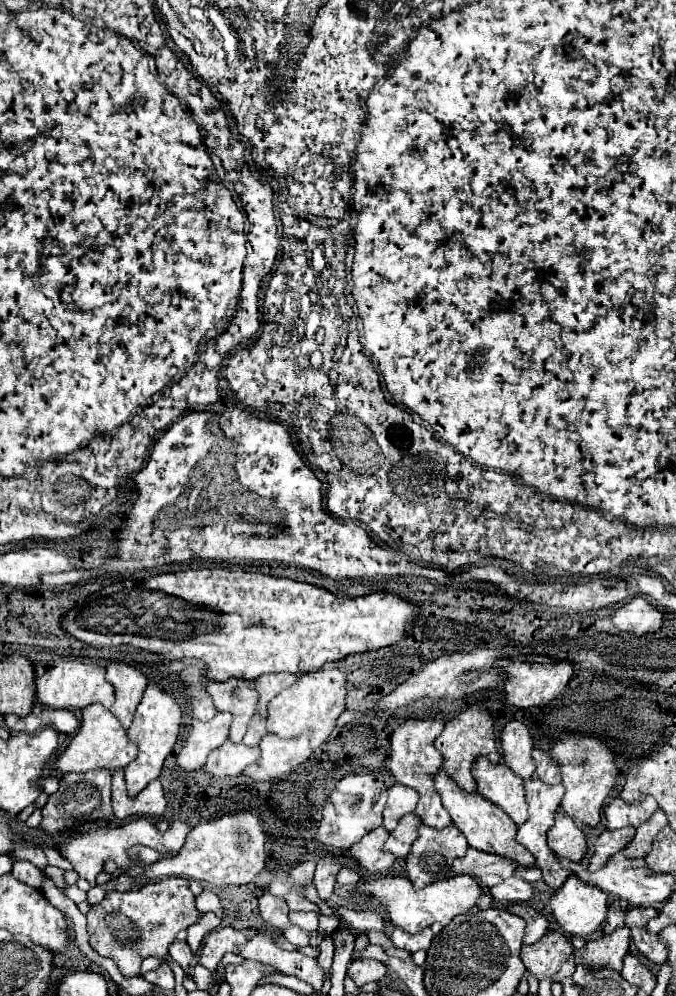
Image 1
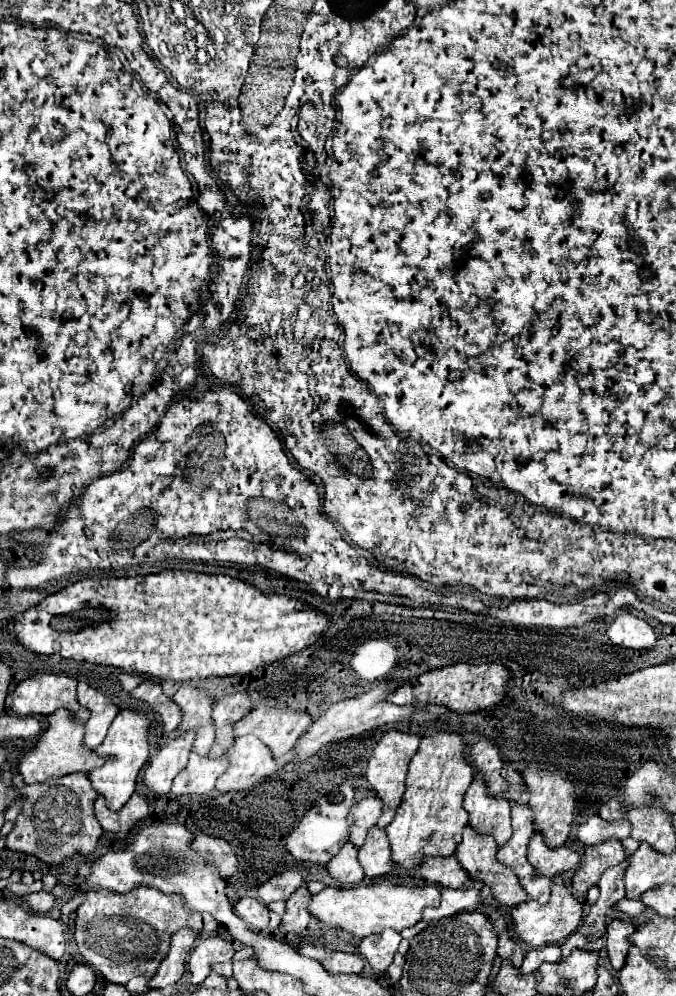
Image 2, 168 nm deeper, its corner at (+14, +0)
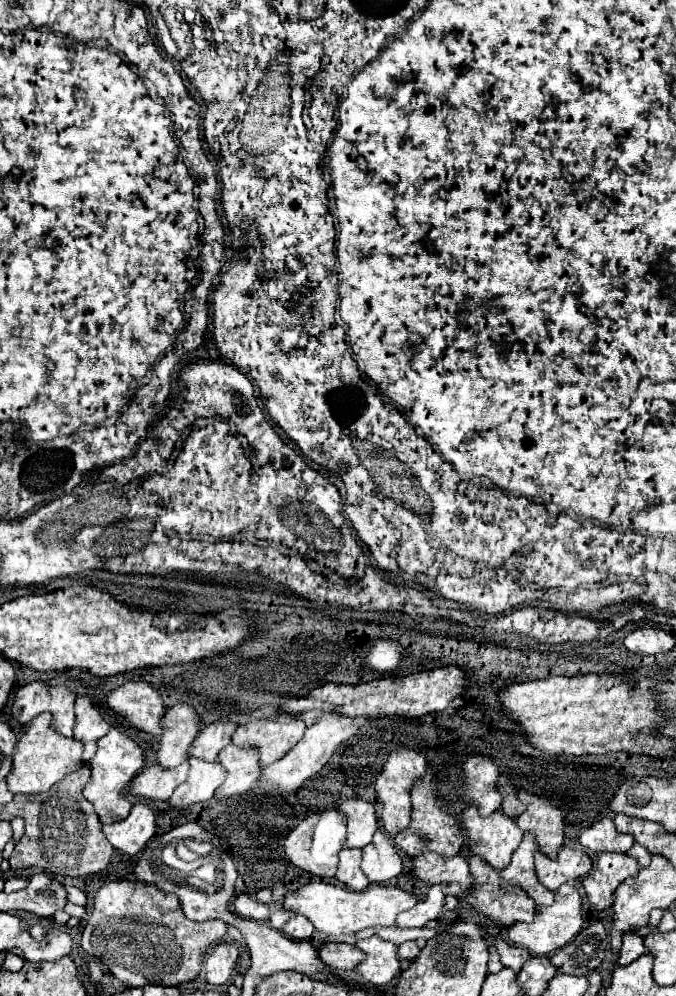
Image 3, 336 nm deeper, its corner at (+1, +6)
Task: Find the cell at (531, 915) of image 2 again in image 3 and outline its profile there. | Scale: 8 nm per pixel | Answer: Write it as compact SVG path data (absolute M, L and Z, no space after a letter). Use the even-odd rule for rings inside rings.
M563 884L555 892L555 902L545 908L537 908L535 920L531 924L513 924L509 928L509 940L517 946L527 948L531 954L539 956L551 956L557 948L565 946L571 938L577 936L577 932L583 928L585 916L583 916L583 900L573 884Z

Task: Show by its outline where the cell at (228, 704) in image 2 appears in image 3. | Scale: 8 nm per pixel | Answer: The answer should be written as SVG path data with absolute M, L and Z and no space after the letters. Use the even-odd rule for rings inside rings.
M211 722L207 724L197 740L193 742L193 748L189 750L189 756L203 758L207 762L215 762L221 748L225 748L231 742L231 734L237 730L235 722Z

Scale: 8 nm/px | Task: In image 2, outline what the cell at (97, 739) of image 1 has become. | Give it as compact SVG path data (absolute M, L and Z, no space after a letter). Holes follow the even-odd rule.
M56 710L56 712L48 714L38 742L34 746L30 746L18 760L18 774L22 776L22 780L26 784L42 784L48 778L60 778L60 776L74 774L74 772L88 774L96 766L100 766L102 760L96 758L96 752L84 750L82 732L84 732L84 726L76 724L72 714L68 714L66 710Z

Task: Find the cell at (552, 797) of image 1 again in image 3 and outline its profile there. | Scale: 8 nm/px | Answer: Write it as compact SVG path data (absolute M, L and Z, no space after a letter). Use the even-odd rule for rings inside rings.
M525 834L519 848L513 852L511 864L501 870L501 878L511 882L511 884L517 884L519 888L523 888L537 904L549 906L555 900L555 892L549 892L549 888L545 888L537 880L535 862L533 862L535 850L537 850L537 842L533 840L533 836Z

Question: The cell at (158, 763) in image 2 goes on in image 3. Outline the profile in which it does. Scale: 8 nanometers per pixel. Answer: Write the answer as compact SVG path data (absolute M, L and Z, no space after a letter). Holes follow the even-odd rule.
M157 764L143 768L133 784L125 790L127 794L137 794L155 800L169 800L173 790L187 780L187 766L177 768L157 768Z

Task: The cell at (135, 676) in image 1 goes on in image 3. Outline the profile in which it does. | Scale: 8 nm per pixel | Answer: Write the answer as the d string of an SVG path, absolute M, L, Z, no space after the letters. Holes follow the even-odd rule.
M79 696L75 702L75 714L77 714L77 724L75 724L75 738L85 744L83 760L89 762L95 756L97 750L97 740L103 738L111 722L101 714L99 706L91 696Z

